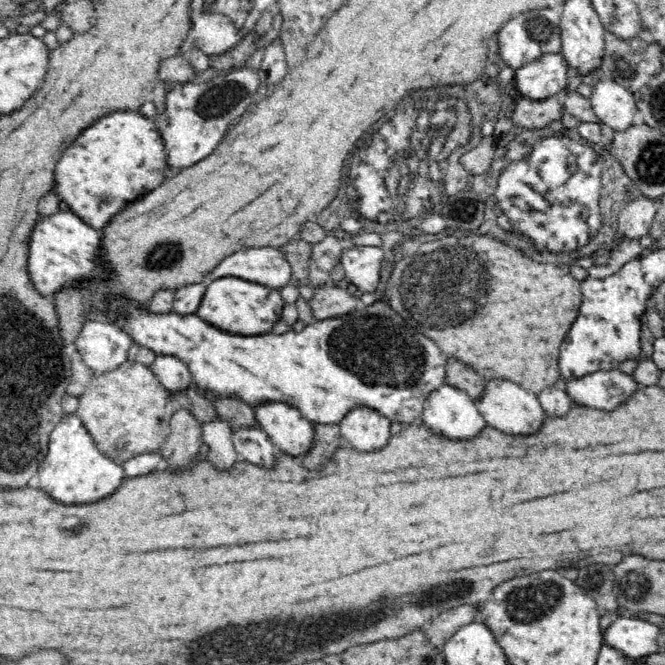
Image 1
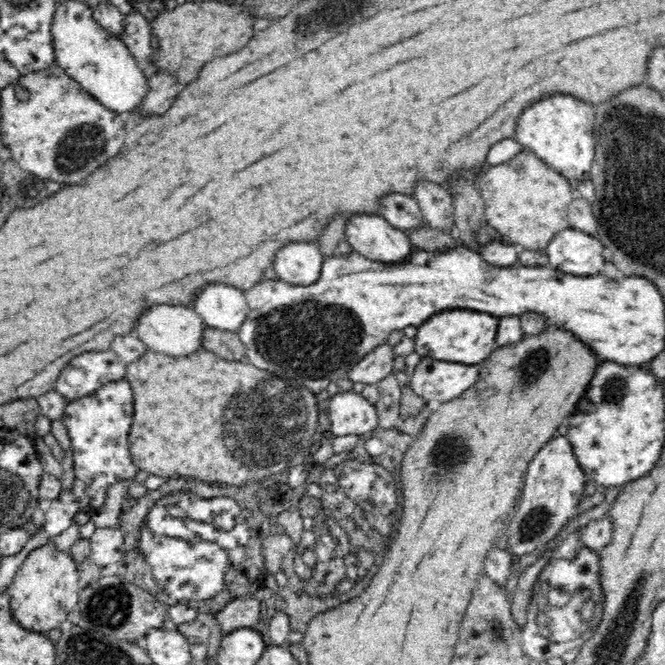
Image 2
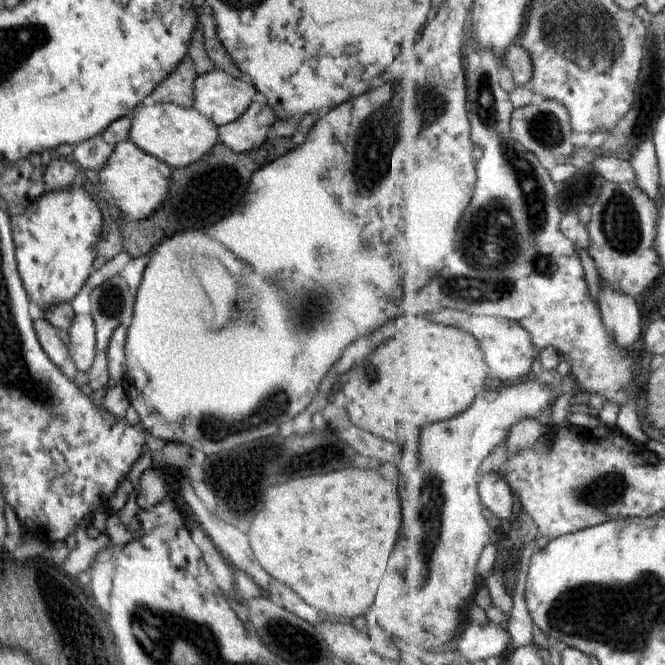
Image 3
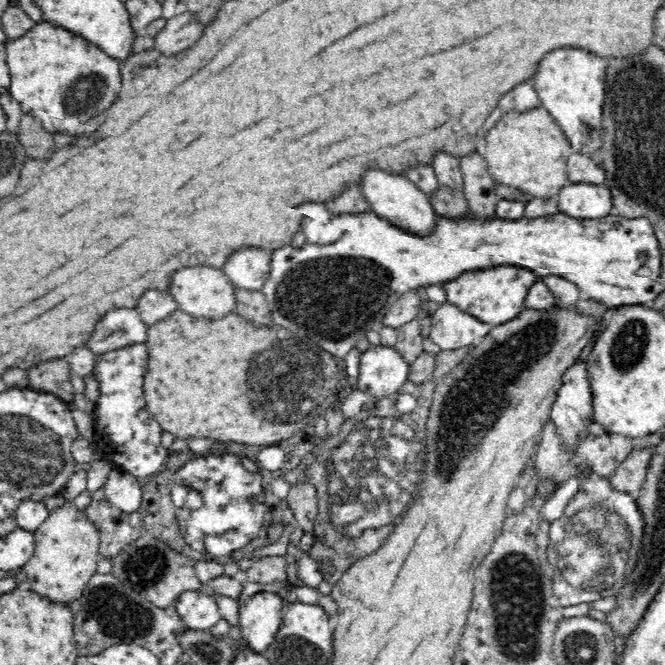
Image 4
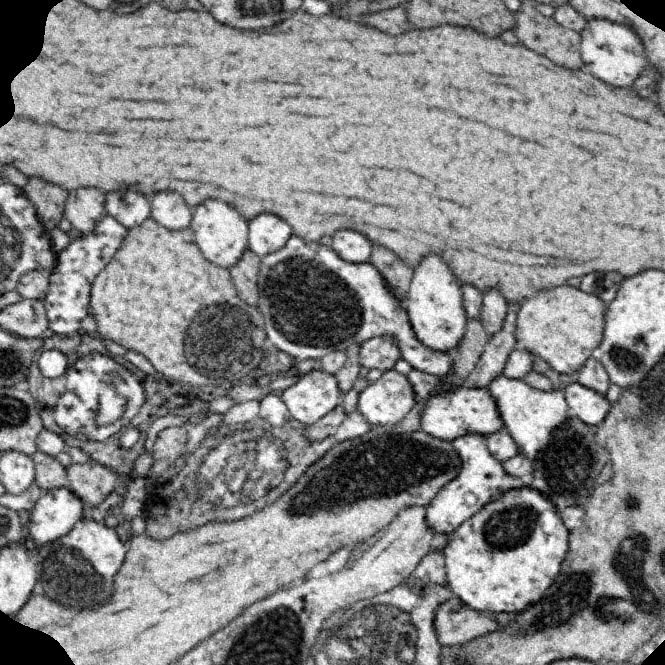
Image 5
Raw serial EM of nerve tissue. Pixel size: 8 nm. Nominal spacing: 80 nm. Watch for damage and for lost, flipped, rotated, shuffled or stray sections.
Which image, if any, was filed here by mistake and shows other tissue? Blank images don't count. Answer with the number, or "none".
3

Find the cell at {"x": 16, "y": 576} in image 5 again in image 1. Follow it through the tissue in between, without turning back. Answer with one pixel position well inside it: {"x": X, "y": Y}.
{"x": 582, "y": 34}

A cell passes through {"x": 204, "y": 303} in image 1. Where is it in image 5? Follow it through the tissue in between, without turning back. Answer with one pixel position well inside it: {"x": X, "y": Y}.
{"x": 448, "y": 415}

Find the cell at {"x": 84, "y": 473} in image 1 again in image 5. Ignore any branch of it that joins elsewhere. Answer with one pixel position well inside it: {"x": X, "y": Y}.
{"x": 649, "y": 314}

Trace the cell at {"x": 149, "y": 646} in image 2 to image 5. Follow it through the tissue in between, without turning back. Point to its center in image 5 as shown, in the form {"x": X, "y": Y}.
{"x": 16, "y": 473}

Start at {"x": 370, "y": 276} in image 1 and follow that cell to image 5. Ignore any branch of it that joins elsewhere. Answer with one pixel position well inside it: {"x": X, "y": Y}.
{"x": 316, "y": 395}

